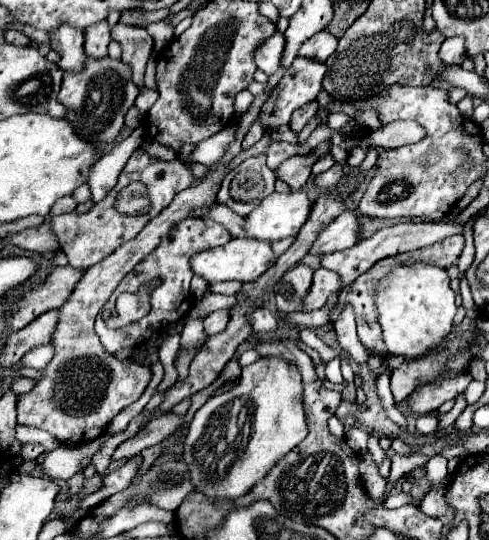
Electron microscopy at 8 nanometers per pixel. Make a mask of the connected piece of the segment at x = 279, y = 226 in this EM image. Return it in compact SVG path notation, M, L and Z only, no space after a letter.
M306 191L272 193L246 217L246 231L254 239L278 241L296 237L312 211Z

